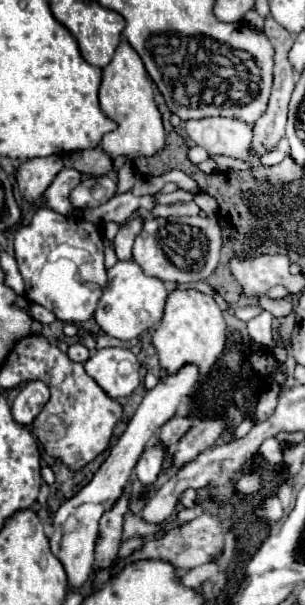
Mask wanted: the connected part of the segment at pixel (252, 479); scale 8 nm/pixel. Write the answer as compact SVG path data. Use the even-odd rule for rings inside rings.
M240 473L238 481L236 481L236 491L238 493L244 493L244 495L252 495L252 493L258 493L262 489L262 483L260 483L260 477L256 473Z

